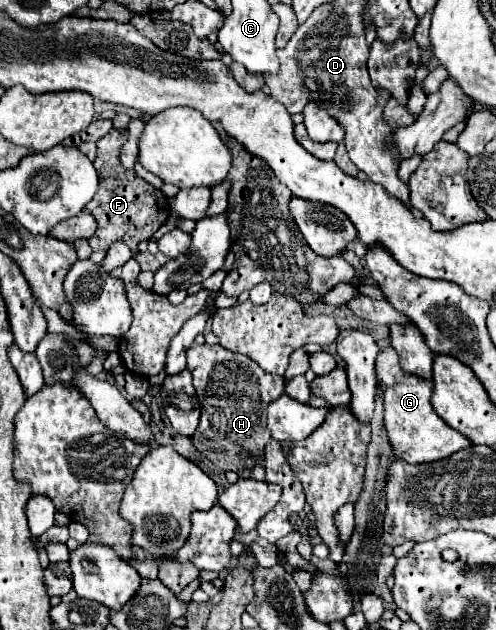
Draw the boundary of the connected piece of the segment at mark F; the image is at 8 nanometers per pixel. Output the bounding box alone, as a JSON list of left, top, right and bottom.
[86,129,170,253]

